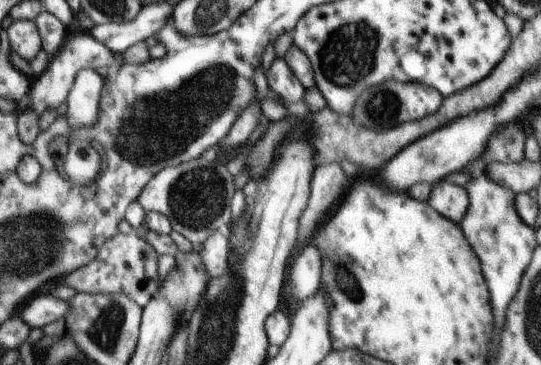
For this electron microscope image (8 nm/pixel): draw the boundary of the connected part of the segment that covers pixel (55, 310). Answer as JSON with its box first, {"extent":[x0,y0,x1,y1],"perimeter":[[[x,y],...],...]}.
{"extent":[18,294,68,328],"perimeter":[[[48,294],[40,295],[21,307],[18,317],[31,328],[41,328],[65,317],[66,311],[68,311],[67,301],[56,299],[52,294]]]}

